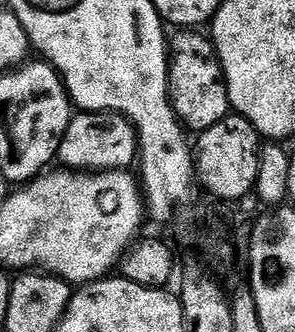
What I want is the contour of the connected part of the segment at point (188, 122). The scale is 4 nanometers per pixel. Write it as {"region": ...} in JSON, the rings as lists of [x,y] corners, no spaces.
{"region":[[[185,30],[181,36],[172,37],[171,59],[169,61],[169,100],[173,103],[173,109],[177,112],[177,118],[186,129],[200,134],[206,132],[215,122],[219,122],[224,116],[230,115],[231,105],[229,103],[229,91],[225,85],[225,71],[221,69],[221,61],[217,58],[217,53],[210,41],[205,40],[193,30]]]}

